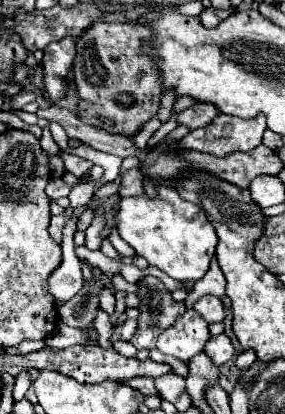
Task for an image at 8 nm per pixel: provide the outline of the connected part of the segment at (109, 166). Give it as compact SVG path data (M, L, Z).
M80 145L80 147L72 149L72 153L76 153L76 155L78 155L78 157L82 157L82 159L88 159L88 161L92 161L94 165L100 165L100 167L104 169L104 175L100 177L100 181L96 183L96 187L100 187L102 183L114 181L114 179L118 177L120 163L122 163L122 159L120 159L120 157L100 153L100 151L96 151L96 149L90 149L88 145Z

